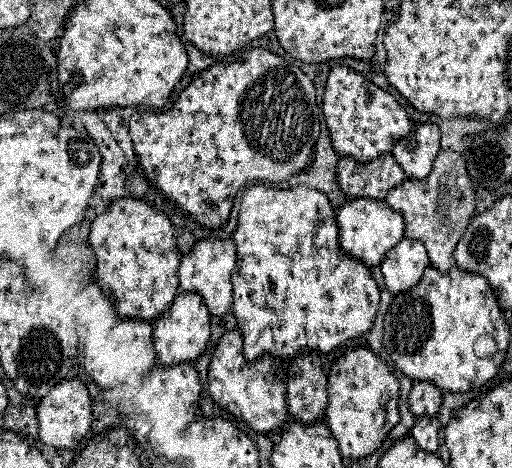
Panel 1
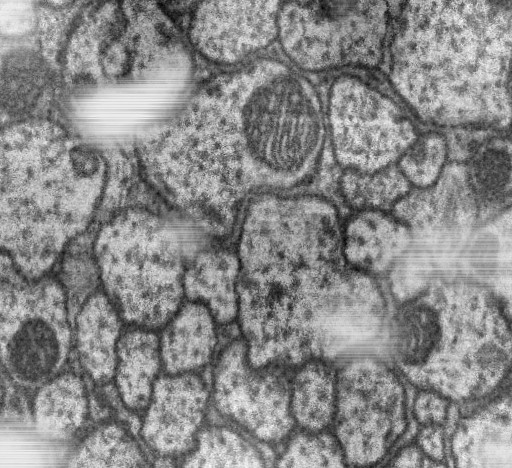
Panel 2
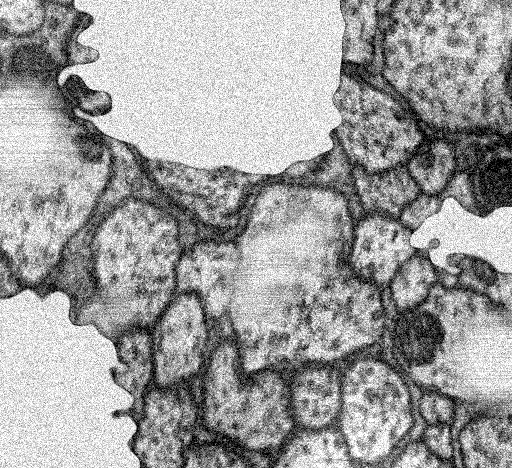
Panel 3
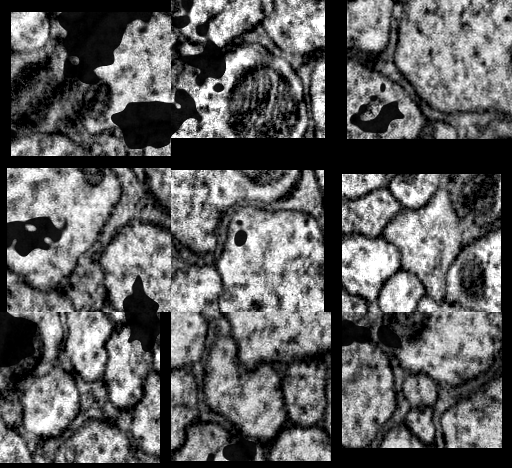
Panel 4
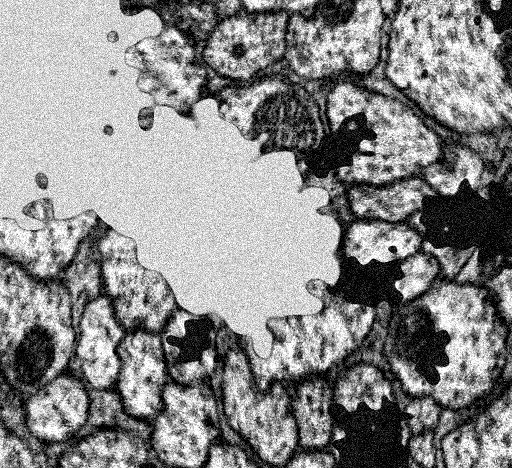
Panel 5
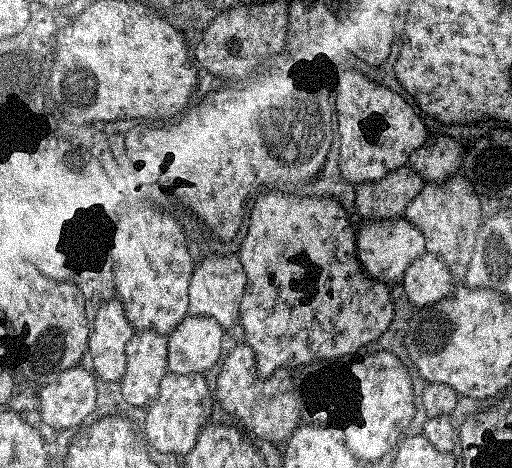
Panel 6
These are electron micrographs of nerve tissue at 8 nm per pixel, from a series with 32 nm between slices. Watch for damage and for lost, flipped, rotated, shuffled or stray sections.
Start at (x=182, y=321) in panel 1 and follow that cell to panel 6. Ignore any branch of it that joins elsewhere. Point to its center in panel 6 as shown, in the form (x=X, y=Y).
(x=195, y=345)

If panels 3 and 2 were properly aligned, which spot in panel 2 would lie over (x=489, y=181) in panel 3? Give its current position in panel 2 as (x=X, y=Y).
(x=483, y=173)

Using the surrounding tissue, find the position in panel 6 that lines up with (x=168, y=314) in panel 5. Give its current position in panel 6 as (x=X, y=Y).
(x=178, y=318)

